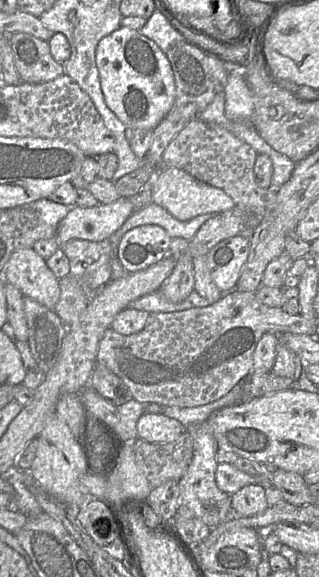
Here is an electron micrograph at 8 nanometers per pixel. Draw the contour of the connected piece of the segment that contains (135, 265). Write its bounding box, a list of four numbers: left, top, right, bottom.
[118,224,171,272]

